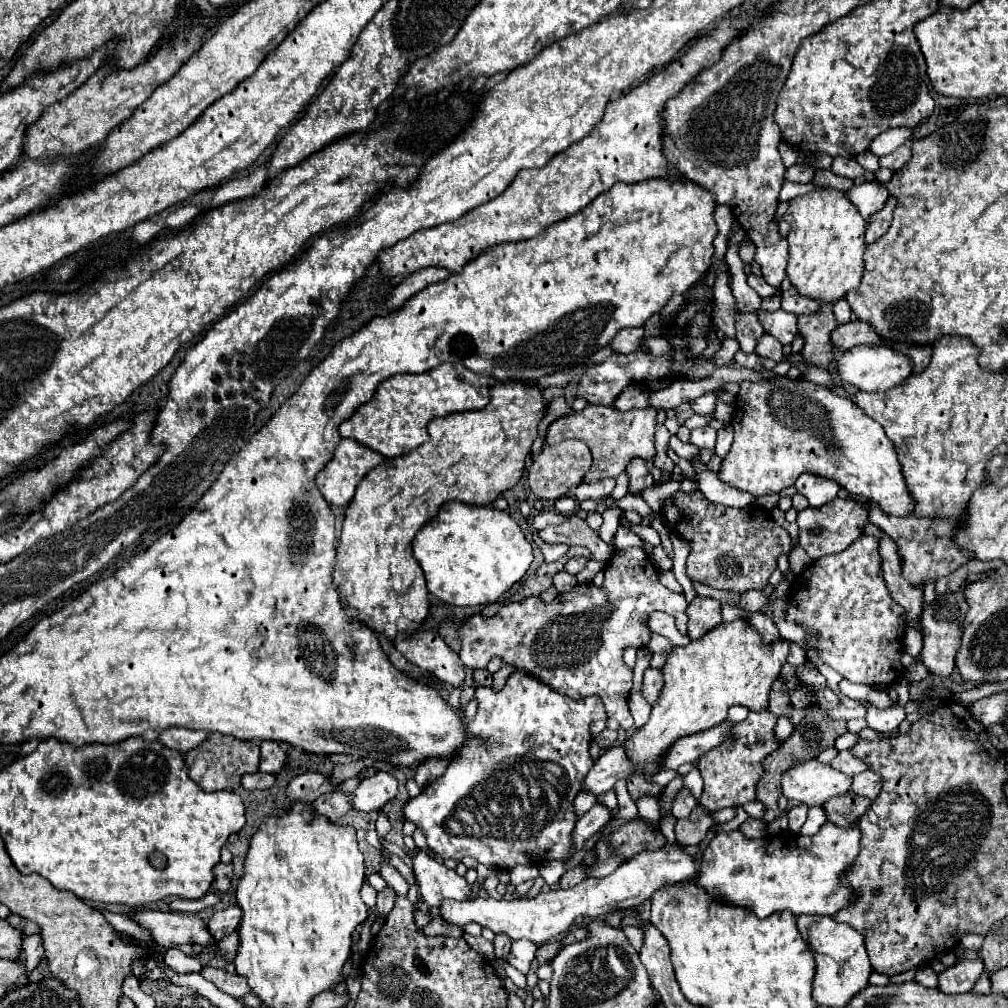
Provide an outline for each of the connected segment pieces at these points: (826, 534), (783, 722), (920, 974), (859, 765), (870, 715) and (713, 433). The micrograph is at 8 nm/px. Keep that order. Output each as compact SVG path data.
M835 497L833 501L821 507L807 507L797 513L799 525L799 545L807 551L811 559L819 559L827 553L839 553L847 549L863 531L865 523L869 521L869 503L855 501L849 497Z
M779 717L777 727L775 727L775 733L777 733L779 739L785 741L785 739L793 733L793 723L791 723L791 719L789 719L789 717Z
M922 966L917 969L915 981L928 988L936 988L938 985L938 974L930 966Z
M841 751L841 753L831 761L831 765L833 765L837 771L843 771L843 773L847 773L847 775L851 775L851 777L857 775L857 773L861 773L861 771L867 771L867 769L869 769L869 763L857 759L851 751Z
M867 707L867 723L871 729L889 735L893 733L901 721L905 719L903 707L887 707L887 709L877 709L877 707Z
M701 427L701 429L693 429L691 443L695 447L699 447L699 449L703 449L703 447L713 449L715 447L715 437L717 437L717 429L713 429L713 427Z

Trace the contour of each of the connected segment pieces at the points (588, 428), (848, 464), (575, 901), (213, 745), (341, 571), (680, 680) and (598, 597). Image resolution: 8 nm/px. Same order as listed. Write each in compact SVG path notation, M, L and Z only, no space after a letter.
M587 405L583 411L569 413L561 419L553 421L547 429L545 443L555 445L555 443L561 443L567 439L583 441L589 447L589 451L593 453L593 465L585 473L583 483L593 483L593 481L599 481L605 477L613 479L625 471L629 461L633 461L637 457L645 459L645 461L655 459L655 455L657 455L655 439L653 439L655 437L655 417L657 417L657 411L653 407L631 409L631 411L623 413L613 407Z
M807 379L741 383L741 391L735 399L735 417L731 419L731 425L735 431L735 439L729 455L723 459L719 469L719 479L731 487L751 493L753 497L763 497L791 487L801 473L813 473L837 481L839 487L847 493L877 503L887 515L909 517L913 513L913 499L907 491L897 451L887 439L883 427L867 417L863 409L859 409L853 401L839 397L837 393L821 385L815 385Z
M675 843L667 849L661 847L657 851L641 851L639 855L633 855L633 859L627 859L623 865L619 865L617 871L613 871L611 875L601 879L585 879L567 891L549 889L539 893L533 899L515 897L511 901L481 899L481 897L471 901L445 899L441 905L441 917L447 923L459 925L459 927L473 921L473 923L479 923L481 927L493 929L493 933L507 933L511 939L529 939L535 945L541 945L565 933L577 917L597 919L619 909L641 905L643 901L651 899L651 895L665 883L677 883L677 881L693 879L697 875L699 875L699 869L695 865L695 857L685 853L685 849Z
M209 733L209 737L195 747L193 751L185 753L185 765L189 769L189 777L205 791L221 791L233 789L241 785L241 777L245 773L255 773L259 769L259 745L251 741L239 741L227 735Z
M497 381L491 387L489 405L477 411L433 417L427 425L427 443L405 455L385 459L379 467L365 475L347 507L337 547L337 565L333 571L333 583L351 617L361 619L377 633L385 633L387 639L395 639L399 633L413 633L421 627L429 613L429 591L425 587L423 571L411 551L415 533L429 523L429 519L433 519L439 507L447 501L455 499L471 505L491 505L503 491L511 489L523 475L525 459L531 453L535 437L539 435L537 427L545 417L545 409L547 401L543 399L541 389L537 389L531 381Z
M745 619L721 623L713 631L707 631L705 637L695 639L689 645L675 647L663 667L665 687L659 701L651 707L651 719L625 741L627 755L637 767L633 777L627 781L631 797L639 799L647 793L663 793L663 787L649 783L645 777L659 771L661 755L675 739L723 723L727 709L733 705L743 705L749 711L767 709L769 689L779 679L789 651L791 643L785 639L765 645L763 637Z
M625 549L609 559L605 587L601 589L585 583L573 587L569 593L559 593L551 603L543 603L539 597L525 597L523 601L505 605L493 617L473 615L459 629L459 657L469 669L485 669L493 657L499 657L505 665L525 671L571 699L597 695L605 705L607 717L615 719L621 729L631 729L633 717L627 709L627 699L633 687L633 671L623 663L623 649L627 645L641 649L649 643L651 633L645 619L653 611L673 615L677 629L685 635L685 609L685 595L673 593L659 583L651 557L641 549Z

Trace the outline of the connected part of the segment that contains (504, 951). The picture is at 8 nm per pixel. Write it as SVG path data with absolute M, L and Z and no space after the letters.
M495 935L493 945L495 945L495 955L499 959L507 959L511 947L511 939L507 935Z

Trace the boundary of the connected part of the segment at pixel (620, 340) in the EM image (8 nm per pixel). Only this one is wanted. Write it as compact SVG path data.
M631 327L631 329L621 329L613 341L611 347L619 353L629 353L629 351L637 351L641 347L643 341L643 327Z

